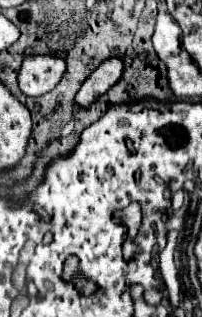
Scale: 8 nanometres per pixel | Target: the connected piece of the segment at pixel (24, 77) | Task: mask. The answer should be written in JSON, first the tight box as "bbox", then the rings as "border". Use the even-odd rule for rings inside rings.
{"bbox":[18,55,66,97],"border":[[[56,55],[26,57],[18,71],[18,87],[26,97],[40,97],[58,85],[64,71],[66,63]]]}

